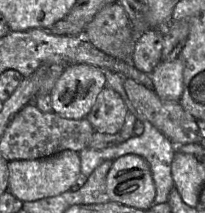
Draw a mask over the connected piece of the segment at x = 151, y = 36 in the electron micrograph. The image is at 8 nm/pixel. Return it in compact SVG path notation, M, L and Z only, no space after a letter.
M149 29L137 38L131 57L132 64L150 74L161 62L163 29Z

